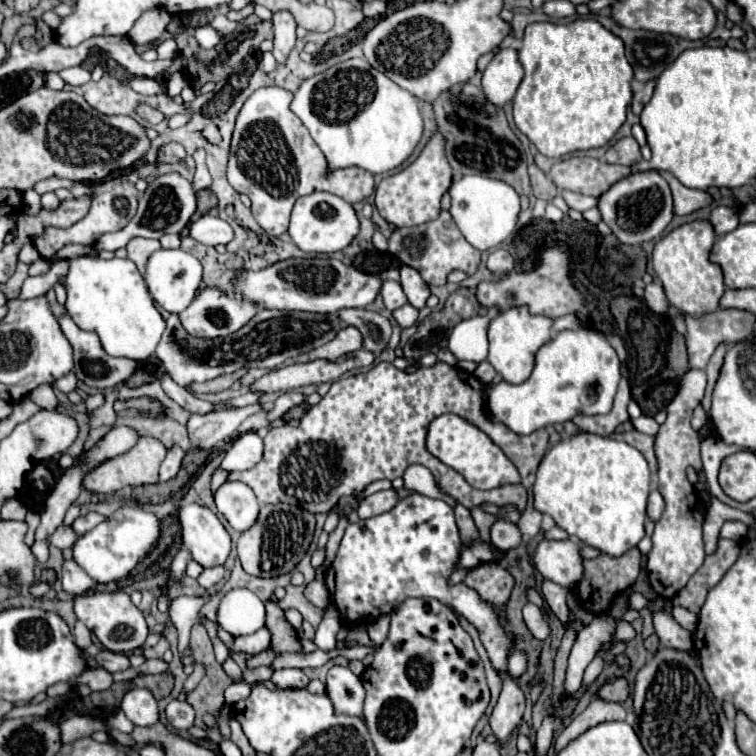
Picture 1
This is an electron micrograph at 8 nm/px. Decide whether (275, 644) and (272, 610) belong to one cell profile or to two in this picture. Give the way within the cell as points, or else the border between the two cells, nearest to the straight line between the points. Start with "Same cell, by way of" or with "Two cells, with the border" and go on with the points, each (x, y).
Same cell, by way of (274, 627)

